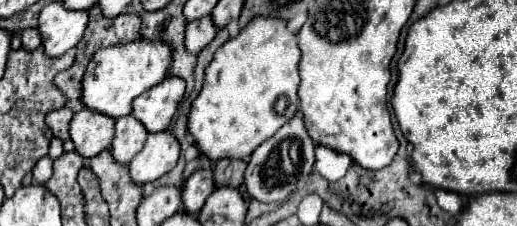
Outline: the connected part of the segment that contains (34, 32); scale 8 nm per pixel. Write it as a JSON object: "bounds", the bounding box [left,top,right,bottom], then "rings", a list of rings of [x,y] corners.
{"bounds":[21,28,41,50],"rings":[[[27,28],[21,32],[21,40],[23,40],[23,48],[25,50],[35,50],[41,46],[41,34],[37,28]]]}

